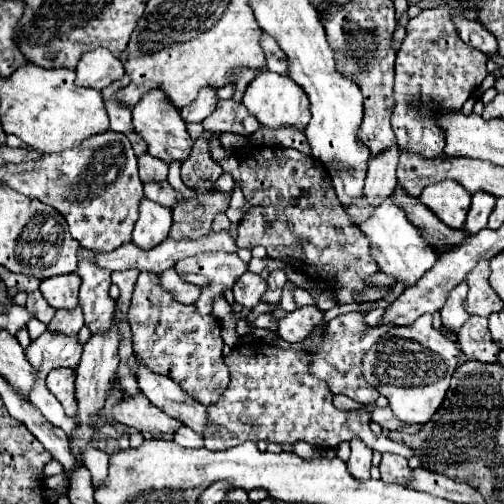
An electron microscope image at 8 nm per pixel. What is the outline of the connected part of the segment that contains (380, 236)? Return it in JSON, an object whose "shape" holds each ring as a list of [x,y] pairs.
{"shape":[[[387,197],[379,207],[373,207],[373,215],[357,227],[371,241],[371,257],[377,261],[379,269],[405,287],[413,287],[437,261],[437,253],[425,243],[419,229],[407,219],[405,211],[393,201],[393,197]]]}

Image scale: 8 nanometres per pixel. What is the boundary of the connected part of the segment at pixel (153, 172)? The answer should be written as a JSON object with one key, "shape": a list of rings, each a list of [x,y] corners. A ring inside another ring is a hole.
{"shape":[[[145,153],[143,157],[139,157],[139,175],[141,175],[143,183],[165,181],[167,173],[169,173],[169,165],[167,163],[151,157],[149,153]]]}

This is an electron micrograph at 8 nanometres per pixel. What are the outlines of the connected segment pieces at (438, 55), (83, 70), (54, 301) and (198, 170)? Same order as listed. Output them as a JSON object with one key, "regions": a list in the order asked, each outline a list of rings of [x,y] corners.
{"regions":[[[[447,5],[423,9],[417,17],[409,19],[405,29],[407,35],[401,43],[401,49],[397,51],[395,61],[395,85],[393,85],[395,109],[391,115],[391,123],[401,151],[417,153],[423,155],[425,159],[437,159],[443,157],[445,149],[445,131],[443,127],[439,127],[439,119],[445,113],[459,111],[463,103],[471,97],[471,93],[481,87],[481,81],[487,77],[487,55],[477,51],[475,47],[469,47],[459,39],[455,25],[451,23],[451,7]]],[[[97,47],[95,51],[83,53],[75,71],[77,71],[75,83],[79,87],[91,87],[97,91],[111,85],[125,73],[123,63],[105,47]]],[[[77,273],[55,275],[41,281],[41,293],[55,309],[73,309],[79,301],[79,285],[81,279]]],[[[203,135],[195,141],[189,159],[181,165],[181,179],[187,187],[211,191],[215,179],[223,173],[223,167],[211,159],[211,147],[209,147],[209,137]]]]}

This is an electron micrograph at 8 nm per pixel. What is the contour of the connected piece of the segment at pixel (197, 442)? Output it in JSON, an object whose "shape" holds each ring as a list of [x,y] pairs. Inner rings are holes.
{"shape":[[[181,427],[177,433],[175,433],[175,439],[173,439],[177,445],[181,447],[203,447],[203,437],[197,435],[195,431],[191,431],[189,427]]]}

